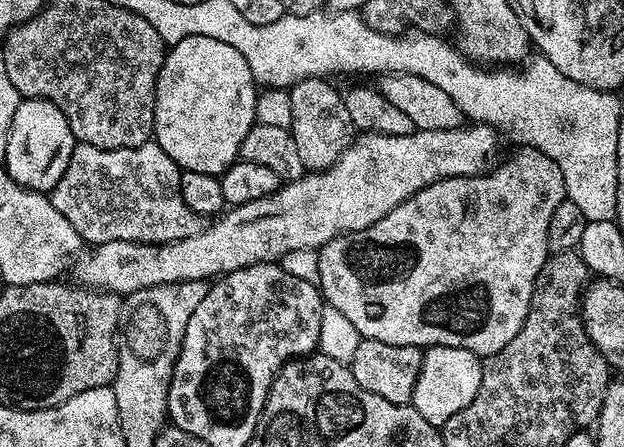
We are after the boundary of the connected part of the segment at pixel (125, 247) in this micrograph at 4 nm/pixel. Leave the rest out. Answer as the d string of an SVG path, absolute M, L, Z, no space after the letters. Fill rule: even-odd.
M461 123L457 129L418 129L404 135L360 133L329 169L305 172L298 180L281 184L269 197L229 208L209 224L213 224L209 229L208 226L201 228L199 233L186 239L167 241L161 245L141 241L111 241L89 248L89 253L85 252L75 262L75 280L89 289L127 295L142 291L146 287L158 287L179 281L208 281L263 261L279 262L290 251L319 251L326 242L339 237L341 233L362 231L378 223L378 219L390 215L394 207L398 207L407 197L413 197L419 189L430 183L447 177L474 177L477 173L485 172L497 160L496 148L499 147L500 140L501 134L496 129L479 123Z

